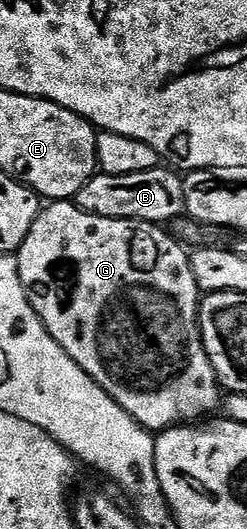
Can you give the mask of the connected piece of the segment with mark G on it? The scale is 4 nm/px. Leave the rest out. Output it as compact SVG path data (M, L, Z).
M56 200L45 205L34 220L26 240L16 251L18 276L22 280L22 288L26 292L26 300L32 305L32 311L42 320L48 334L66 353L73 358L86 372L86 376L94 379L129 416L149 432L169 430L171 426L196 424L203 414L219 407L222 402L222 387L216 380L216 373L206 356L206 350L200 336L200 300L202 292L194 280L194 272L190 268L190 254L187 249L163 225L138 220L114 220L106 216L87 214L78 208L75 201Z

